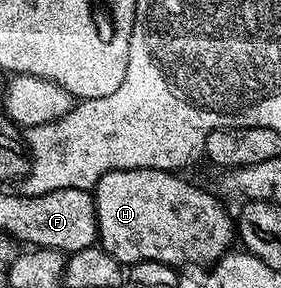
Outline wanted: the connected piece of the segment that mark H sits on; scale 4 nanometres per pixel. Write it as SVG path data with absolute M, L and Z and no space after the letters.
M116 169L97 180L97 236L101 248L128 267L140 261L158 261L174 267L209 267L235 245L235 221L213 193L184 181L168 169Z

